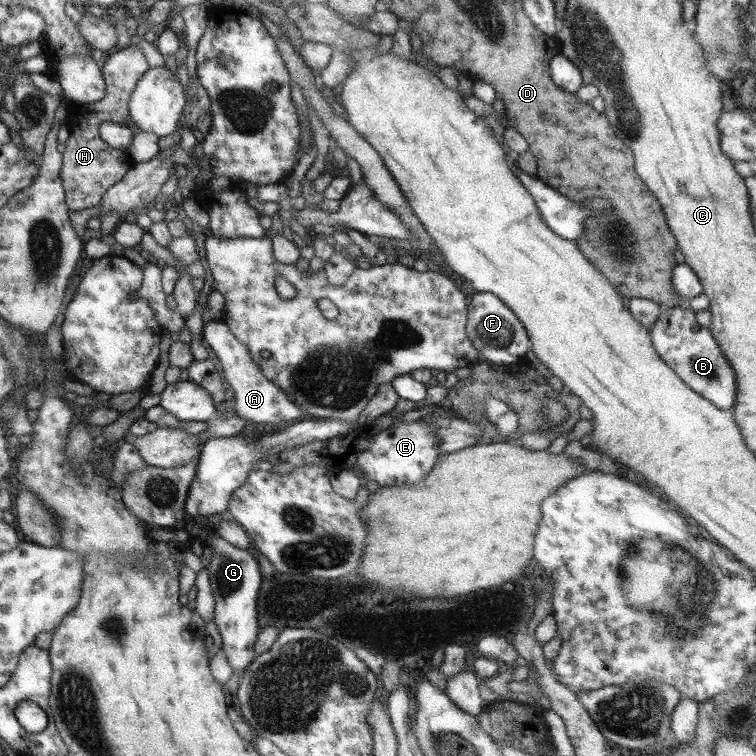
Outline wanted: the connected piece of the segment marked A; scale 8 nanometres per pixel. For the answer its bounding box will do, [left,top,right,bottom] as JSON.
[201,320,304,429]

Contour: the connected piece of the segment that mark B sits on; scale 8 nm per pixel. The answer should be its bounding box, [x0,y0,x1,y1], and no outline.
[649,308,735,411]

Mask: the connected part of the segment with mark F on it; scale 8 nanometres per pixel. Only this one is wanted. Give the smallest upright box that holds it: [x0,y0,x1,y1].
[465,292,531,365]

